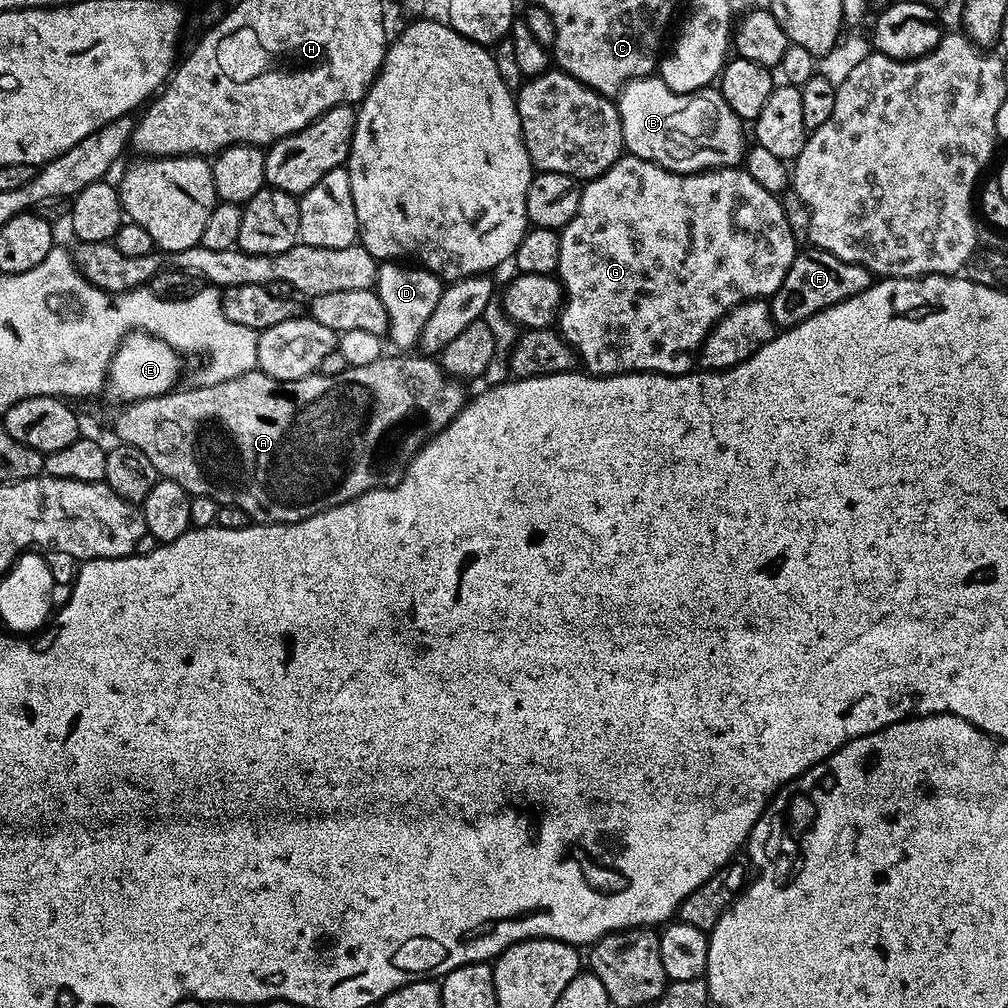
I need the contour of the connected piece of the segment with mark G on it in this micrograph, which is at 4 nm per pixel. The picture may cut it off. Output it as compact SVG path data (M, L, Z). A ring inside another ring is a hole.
M625 154L610 166L610 170L583 185L578 210L560 232L558 279L564 286L564 306L558 317L558 331L576 349L579 363L593 376L619 376L621 372L661 372L664 376L683 376L694 368L693 357L691 360L684 355L695 353L712 327L734 305L745 300L771 298L782 286L797 253L798 245L790 232L781 201L764 190L743 167L714 168L710 172L671 172L669 168L659 168L649 160Z

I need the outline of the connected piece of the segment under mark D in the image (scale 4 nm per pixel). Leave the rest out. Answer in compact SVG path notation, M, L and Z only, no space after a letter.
M395 261L381 263L377 267L374 290L382 299L383 306L386 307L389 339L400 347L397 349L410 350L419 343L421 332L438 304L444 284L439 276L423 266L402 264L405 263Z

